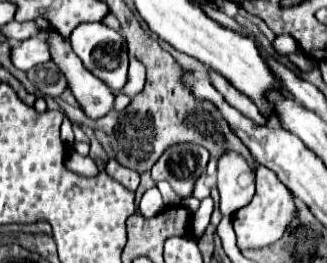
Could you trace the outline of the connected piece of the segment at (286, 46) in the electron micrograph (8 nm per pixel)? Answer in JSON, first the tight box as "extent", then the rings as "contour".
{"extent":[274,35,300,55],"contour":[[[278,35],[274,39],[274,47],[276,47],[276,51],[280,55],[290,55],[290,53],[298,53],[300,51],[298,45],[296,45],[296,41],[290,35]]]}

